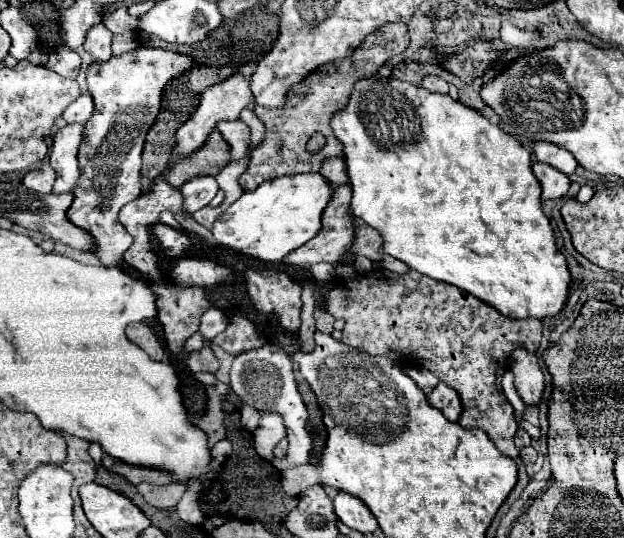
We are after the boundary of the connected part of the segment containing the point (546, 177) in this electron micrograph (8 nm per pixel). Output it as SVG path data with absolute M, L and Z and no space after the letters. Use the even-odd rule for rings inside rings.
M536 161L532 165L532 171L536 175L536 179L540 181L542 185L542 199L548 201L548 199L560 199L566 195L566 191L570 189L570 179L568 175L564 175L562 171L554 169L552 165L548 163L540 163Z

